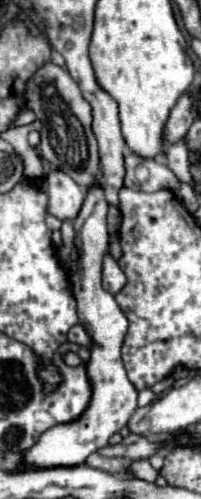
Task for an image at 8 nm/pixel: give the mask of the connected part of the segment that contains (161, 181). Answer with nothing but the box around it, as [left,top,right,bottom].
[124,155,178,191]

